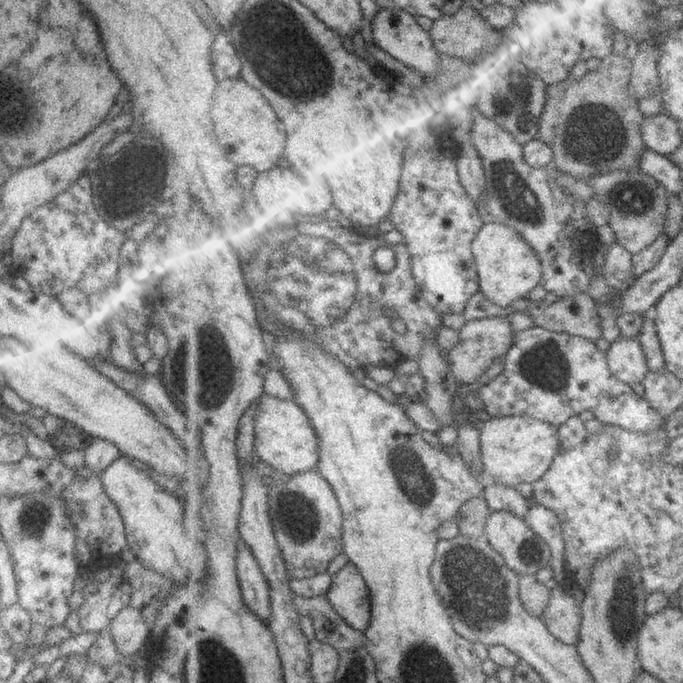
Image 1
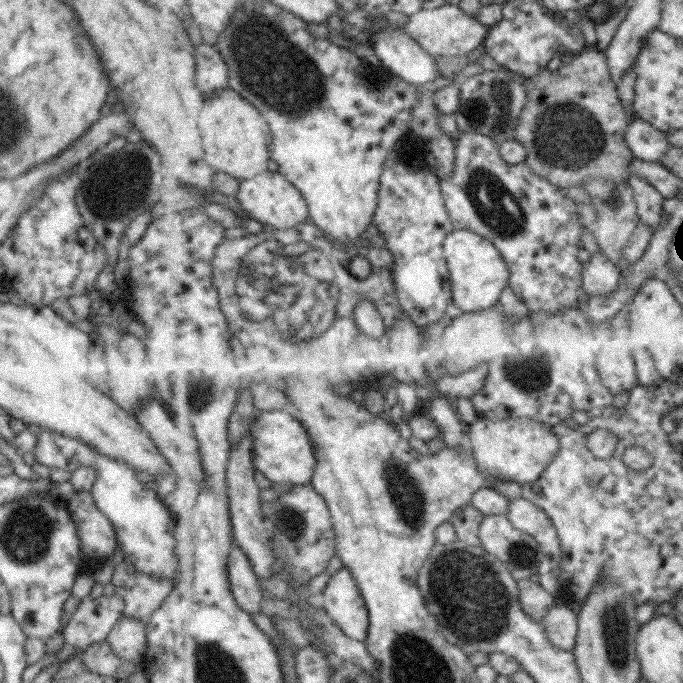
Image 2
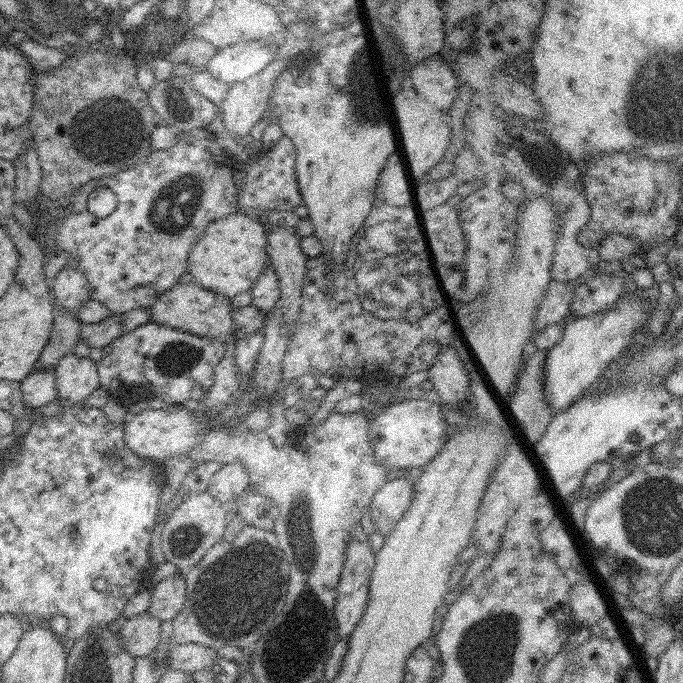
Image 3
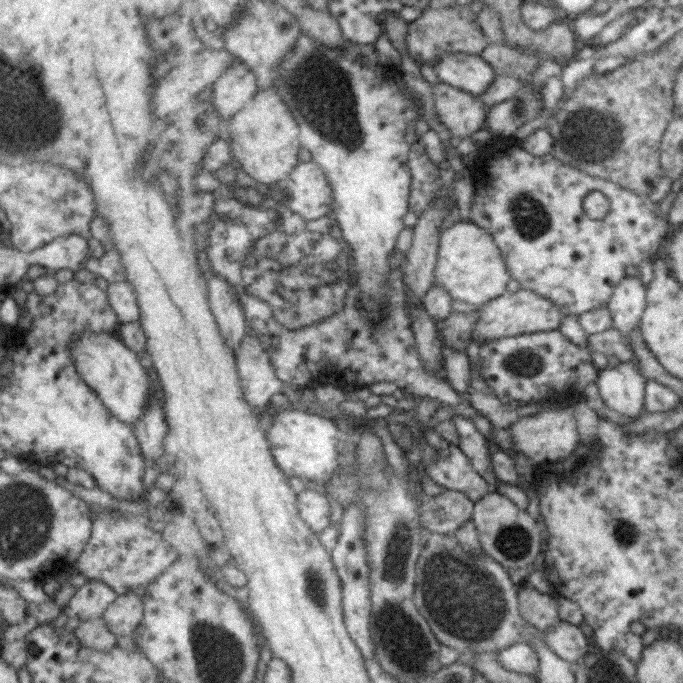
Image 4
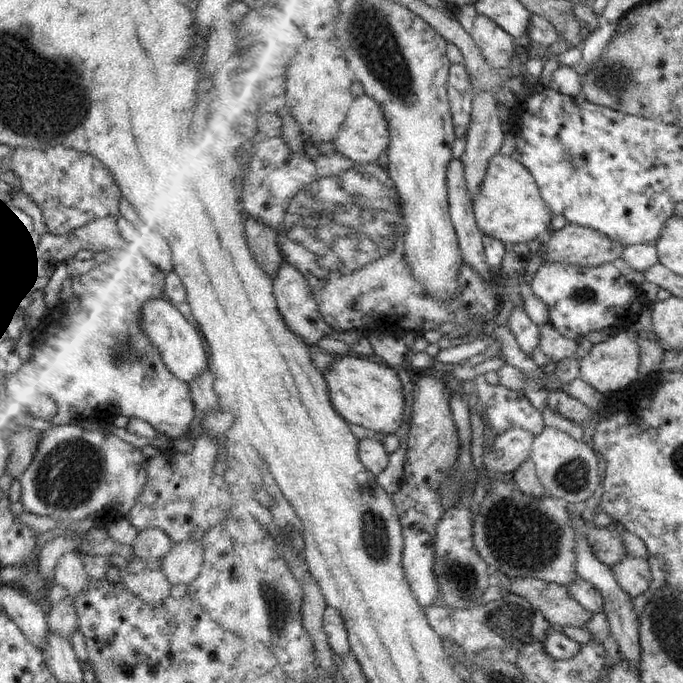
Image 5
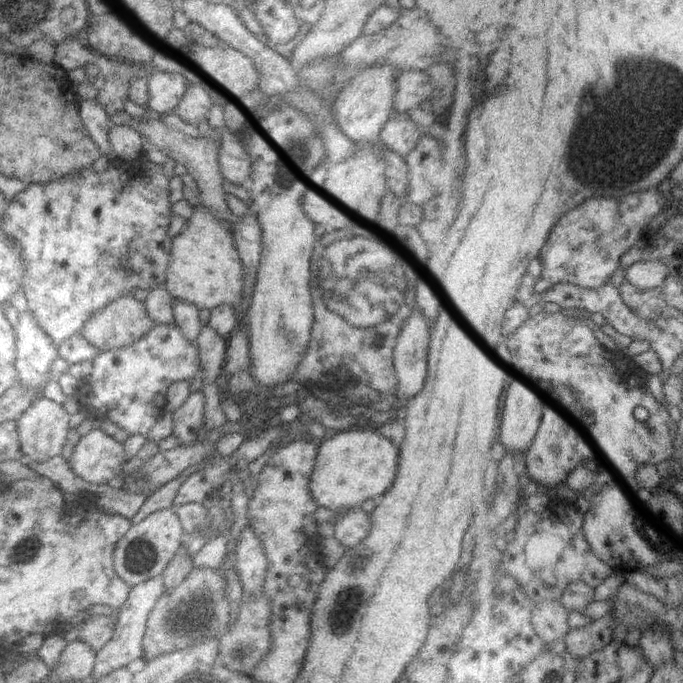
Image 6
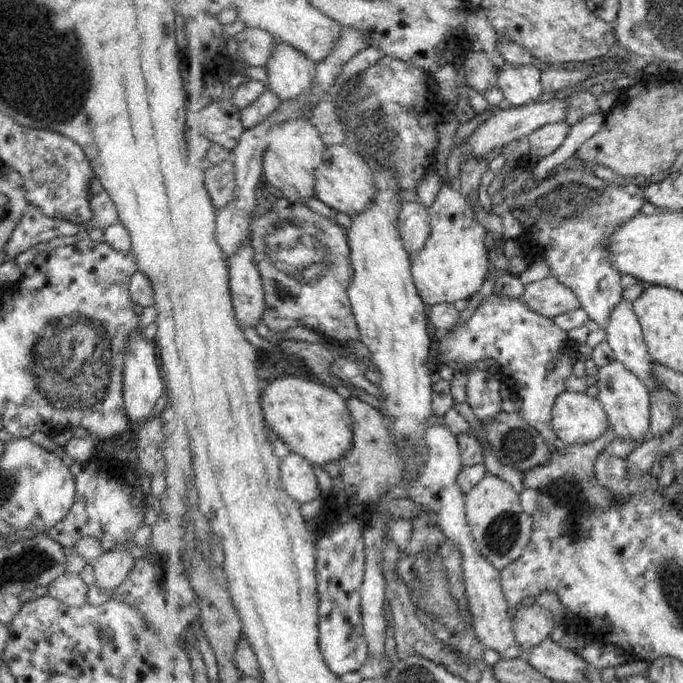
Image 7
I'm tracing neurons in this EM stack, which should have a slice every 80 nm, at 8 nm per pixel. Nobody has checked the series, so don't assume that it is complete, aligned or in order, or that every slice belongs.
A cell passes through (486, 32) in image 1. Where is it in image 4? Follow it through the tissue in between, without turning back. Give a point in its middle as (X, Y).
(438, 32)

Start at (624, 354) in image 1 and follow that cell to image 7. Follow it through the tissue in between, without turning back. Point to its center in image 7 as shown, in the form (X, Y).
(626, 397)

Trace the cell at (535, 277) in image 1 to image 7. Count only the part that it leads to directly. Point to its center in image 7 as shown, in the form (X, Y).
(455, 265)

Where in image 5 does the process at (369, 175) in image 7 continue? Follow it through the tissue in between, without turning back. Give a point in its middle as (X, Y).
(366, 137)

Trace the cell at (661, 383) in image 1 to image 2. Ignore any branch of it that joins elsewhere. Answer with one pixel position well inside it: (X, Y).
(658, 532)

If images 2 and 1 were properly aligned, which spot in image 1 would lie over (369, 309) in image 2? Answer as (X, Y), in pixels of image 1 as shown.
(390, 301)

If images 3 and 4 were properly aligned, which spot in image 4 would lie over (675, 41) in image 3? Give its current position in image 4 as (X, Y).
(3, 50)

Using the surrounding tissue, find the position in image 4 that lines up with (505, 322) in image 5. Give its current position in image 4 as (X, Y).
(445, 380)

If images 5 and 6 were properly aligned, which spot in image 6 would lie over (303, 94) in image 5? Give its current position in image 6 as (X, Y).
(378, 183)

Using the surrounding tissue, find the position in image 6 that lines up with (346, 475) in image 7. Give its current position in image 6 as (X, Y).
(301, 518)

